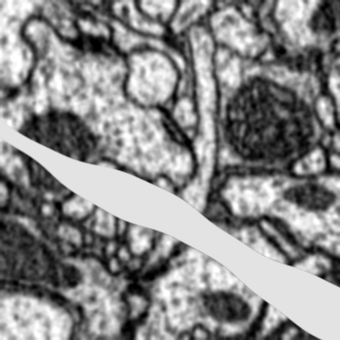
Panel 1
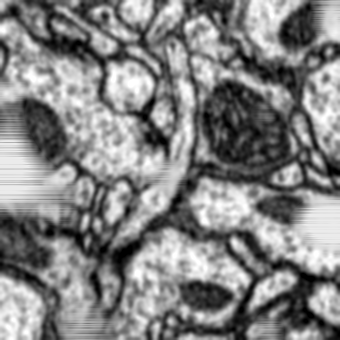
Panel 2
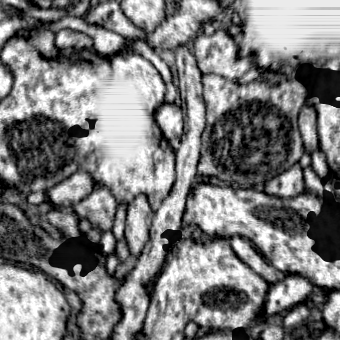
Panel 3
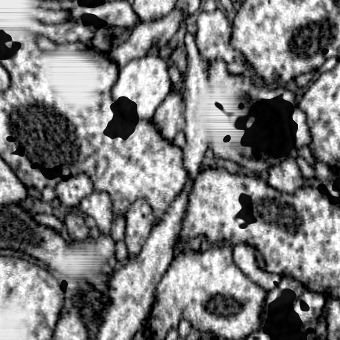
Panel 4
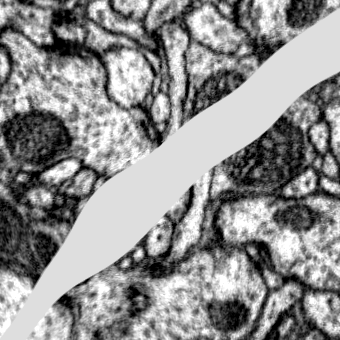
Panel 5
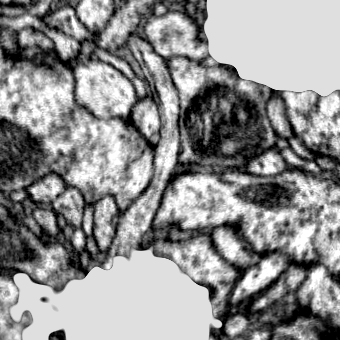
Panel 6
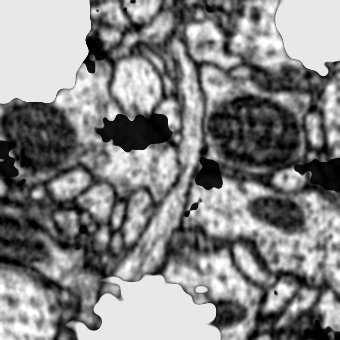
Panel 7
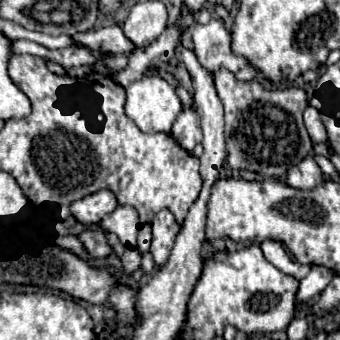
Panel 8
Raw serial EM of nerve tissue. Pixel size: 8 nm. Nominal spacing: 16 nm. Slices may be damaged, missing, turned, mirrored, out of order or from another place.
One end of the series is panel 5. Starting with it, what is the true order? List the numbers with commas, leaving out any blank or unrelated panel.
5, 1, 2, 3, 6, 7, 8, 4

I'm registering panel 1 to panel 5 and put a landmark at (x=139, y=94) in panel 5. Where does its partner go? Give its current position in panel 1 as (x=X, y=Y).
(x=159, y=95)

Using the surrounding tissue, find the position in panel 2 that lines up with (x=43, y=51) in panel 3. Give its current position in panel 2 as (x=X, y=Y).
(x=35, y=31)

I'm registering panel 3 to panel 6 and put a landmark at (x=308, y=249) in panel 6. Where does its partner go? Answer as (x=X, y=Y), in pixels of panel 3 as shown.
(x=327, y=275)

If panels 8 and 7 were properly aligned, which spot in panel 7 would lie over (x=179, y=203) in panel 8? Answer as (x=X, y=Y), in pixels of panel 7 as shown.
(x=158, y=186)

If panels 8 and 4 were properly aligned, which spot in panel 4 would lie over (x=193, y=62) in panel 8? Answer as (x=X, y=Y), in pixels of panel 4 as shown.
(x=193, y=45)

